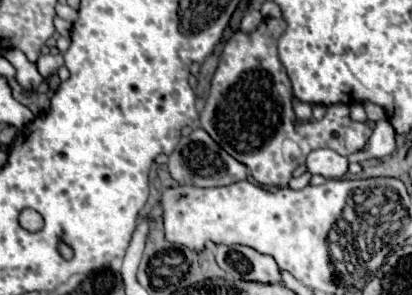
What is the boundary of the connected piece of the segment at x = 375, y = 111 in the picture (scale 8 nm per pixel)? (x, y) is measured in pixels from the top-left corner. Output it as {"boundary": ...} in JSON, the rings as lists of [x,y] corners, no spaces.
{"boundary":[[[364,102],[362,106],[364,106],[366,114],[368,114],[368,120],[378,122],[378,120],[384,120],[384,118],[386,118],[386,112],[384,112],[384,108],[382,108],[382,106],[372,104],[372,102]]]}

